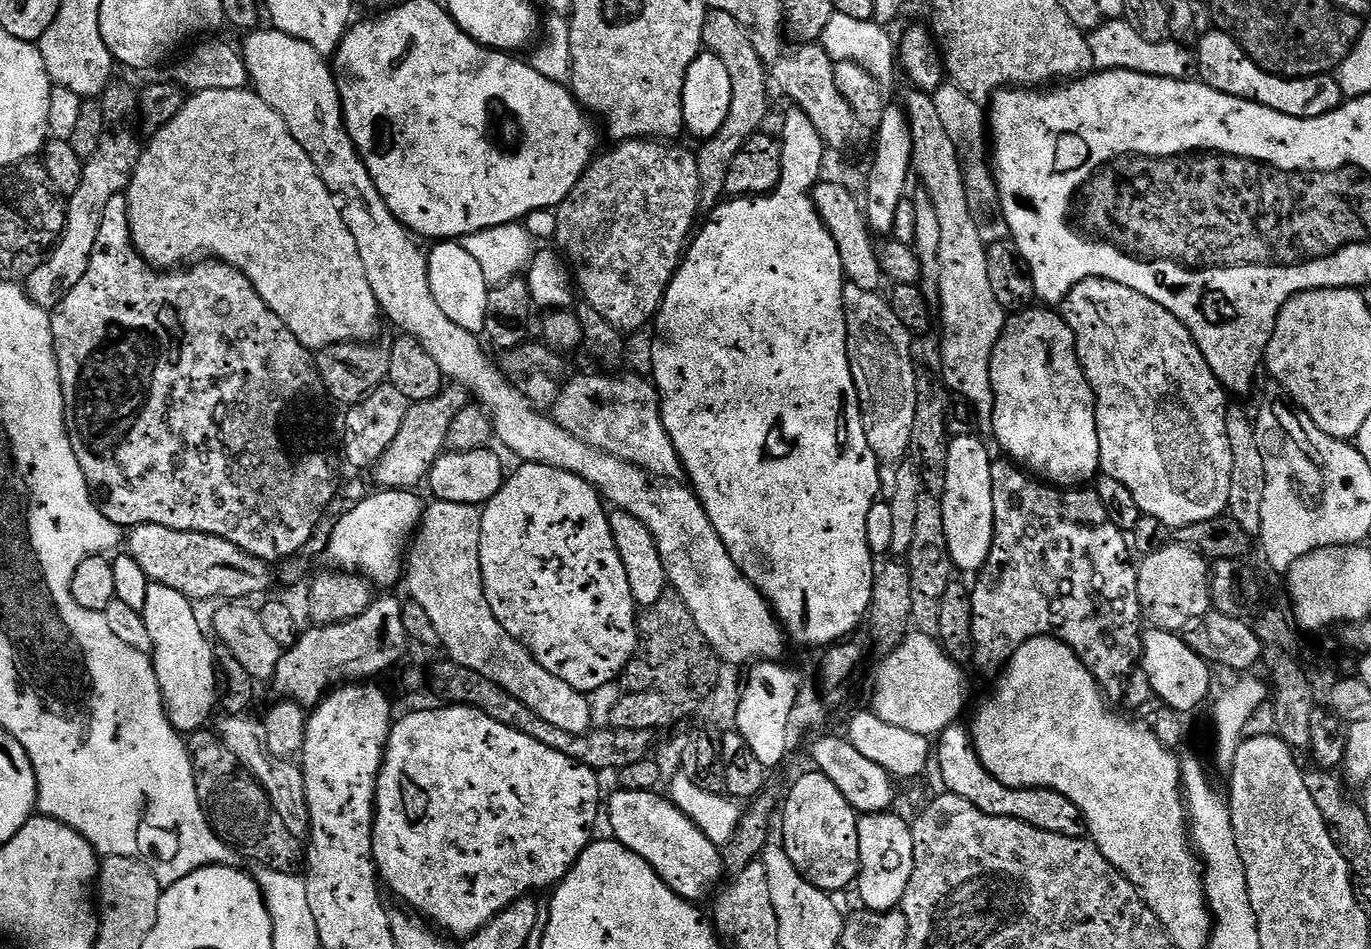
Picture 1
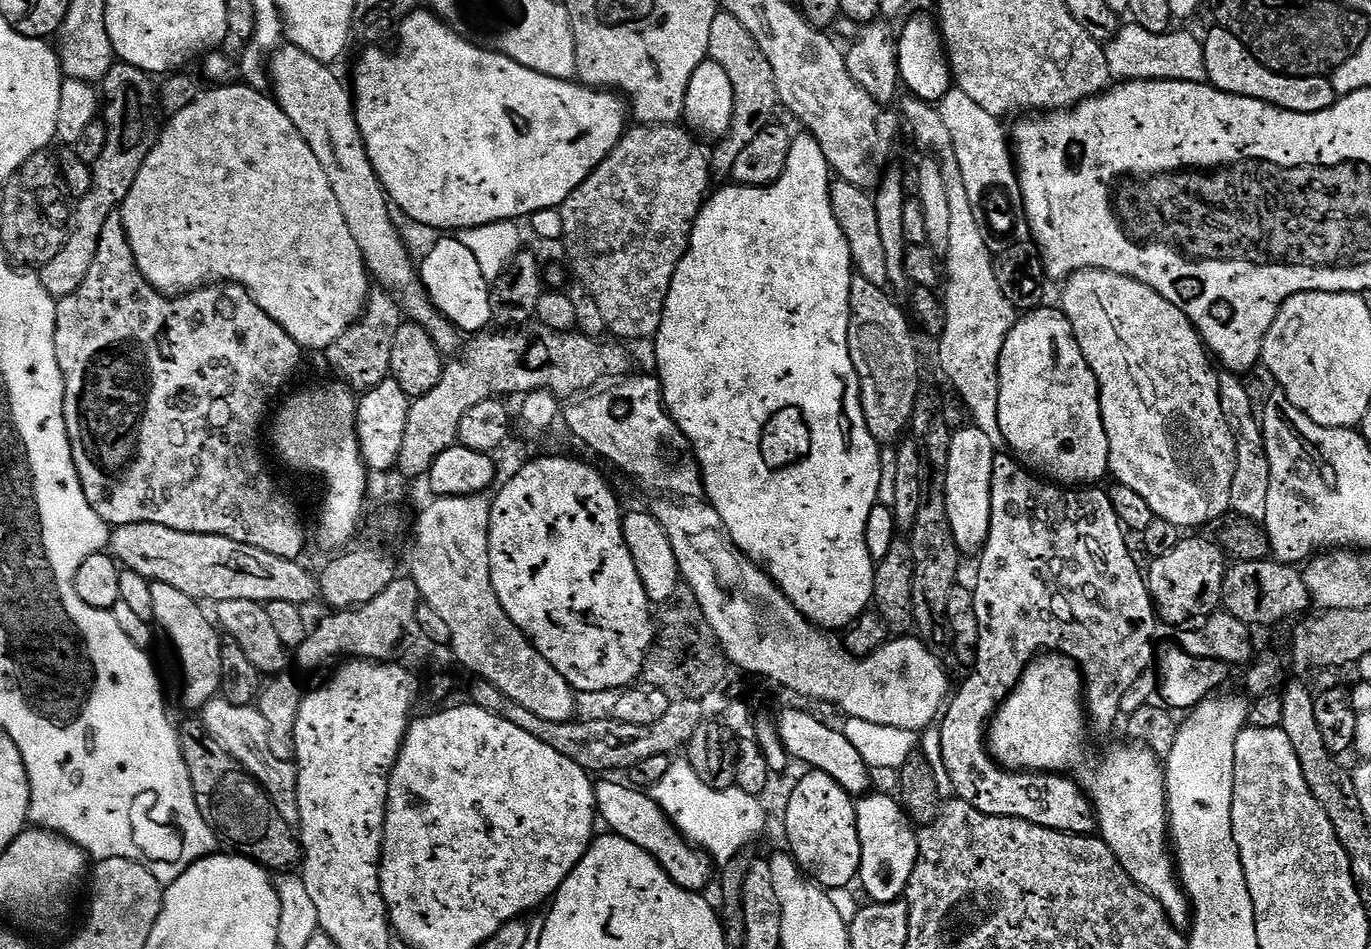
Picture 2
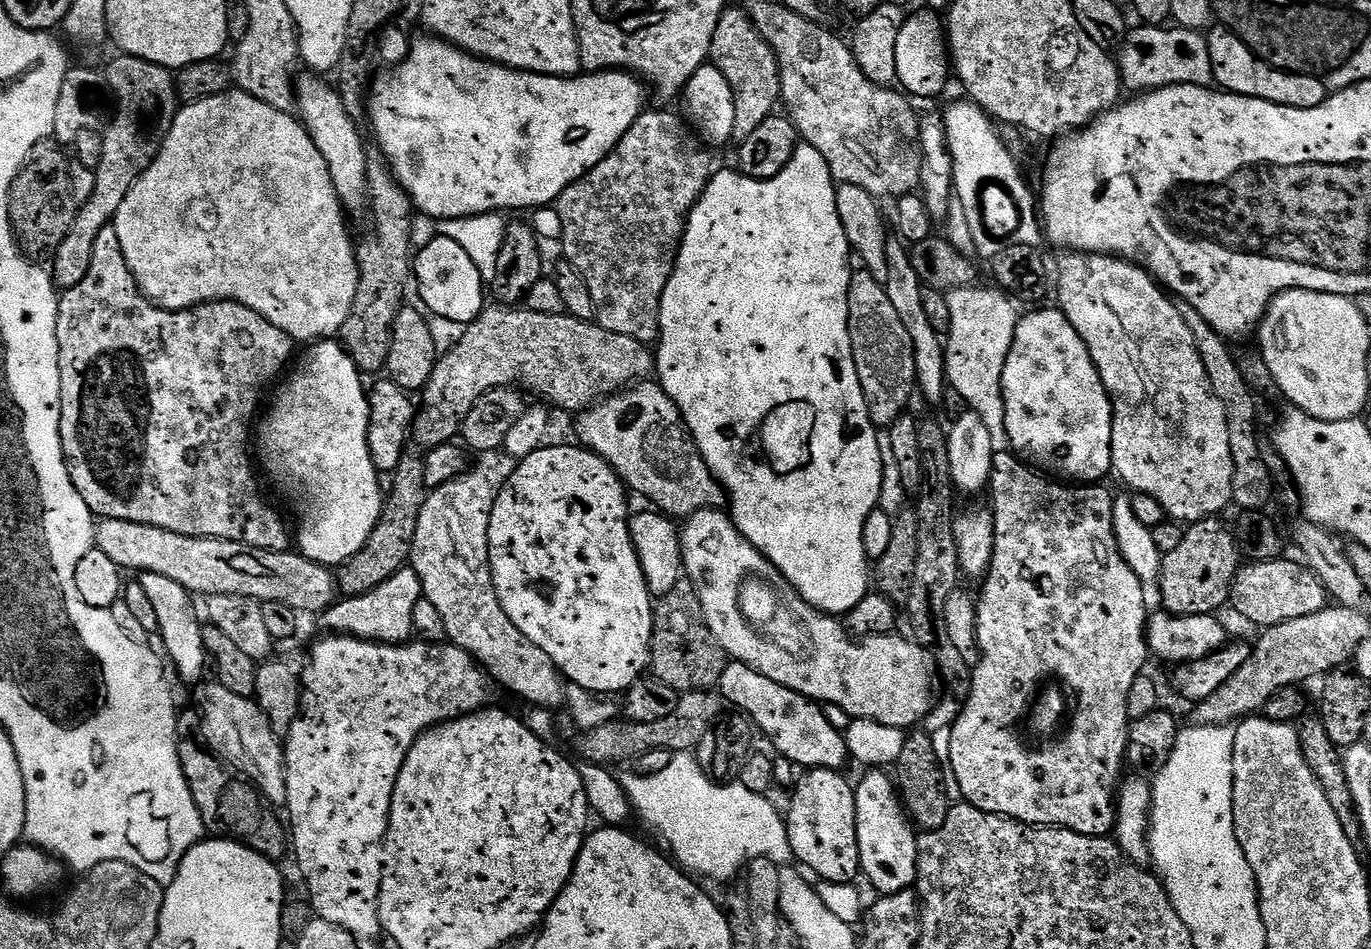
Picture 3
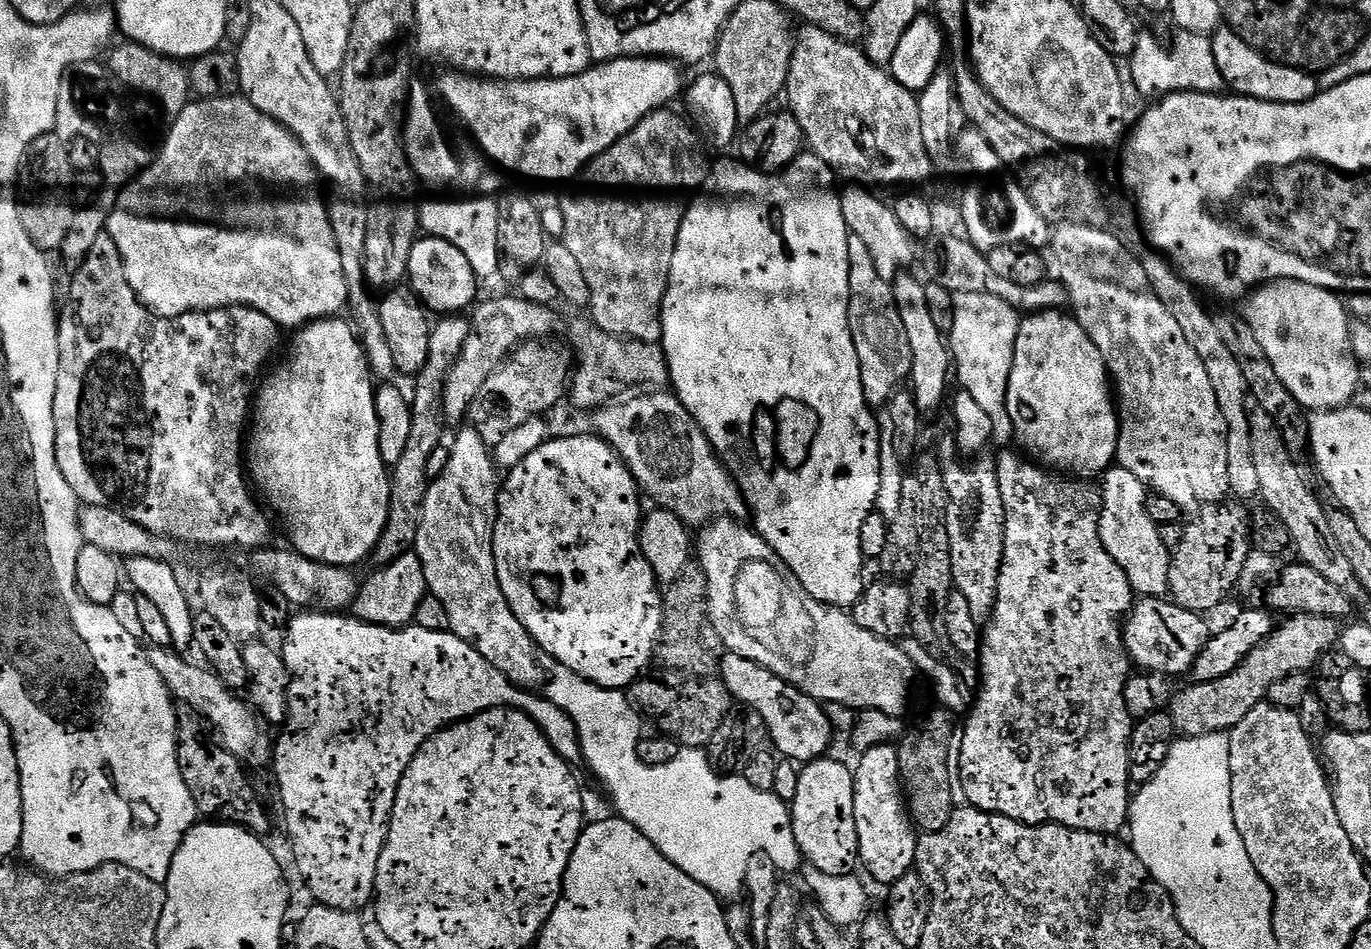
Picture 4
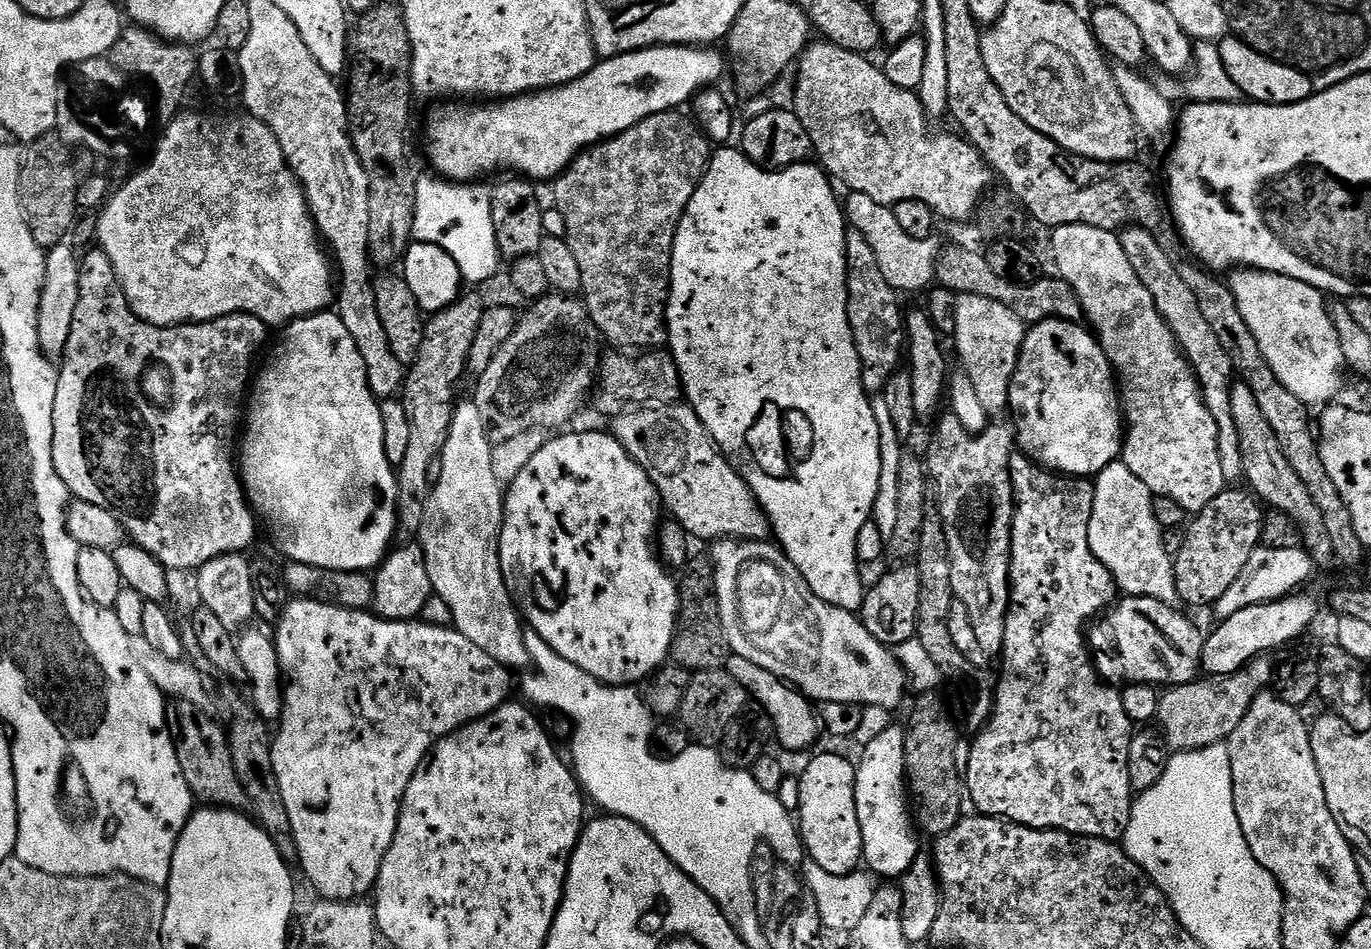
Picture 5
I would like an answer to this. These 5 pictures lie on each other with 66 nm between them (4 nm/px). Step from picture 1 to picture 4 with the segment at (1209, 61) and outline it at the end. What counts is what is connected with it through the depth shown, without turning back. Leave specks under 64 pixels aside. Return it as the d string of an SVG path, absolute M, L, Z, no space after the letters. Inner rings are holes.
M1217 28L1210 39L1214 50L1214 62L1218 62L1218 70L1225 85L1235 95L1249 96L1252 100L1265 100L1271 104L1305 104L1318 95L1318 80L1313 73L1267 60L1265 56L1258 54L1258 50L1246 46L1246 42L1242 42L1242 38L1238 38L1238 34L1234 34L1231 28Z

